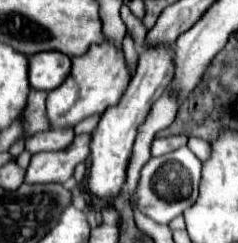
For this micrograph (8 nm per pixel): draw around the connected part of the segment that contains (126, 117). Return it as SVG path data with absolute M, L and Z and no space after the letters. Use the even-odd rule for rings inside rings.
M158 47L158 51L142 51L138 59L136 73L120 99L118 105L108 107L102 115L96 131L92 133L92 165L88 177L88 189L98 197L116 197L126 181L126 165L136 139L138 123L142 123L152 107L152 103L170 87L174 81L174 51L168 47Z

